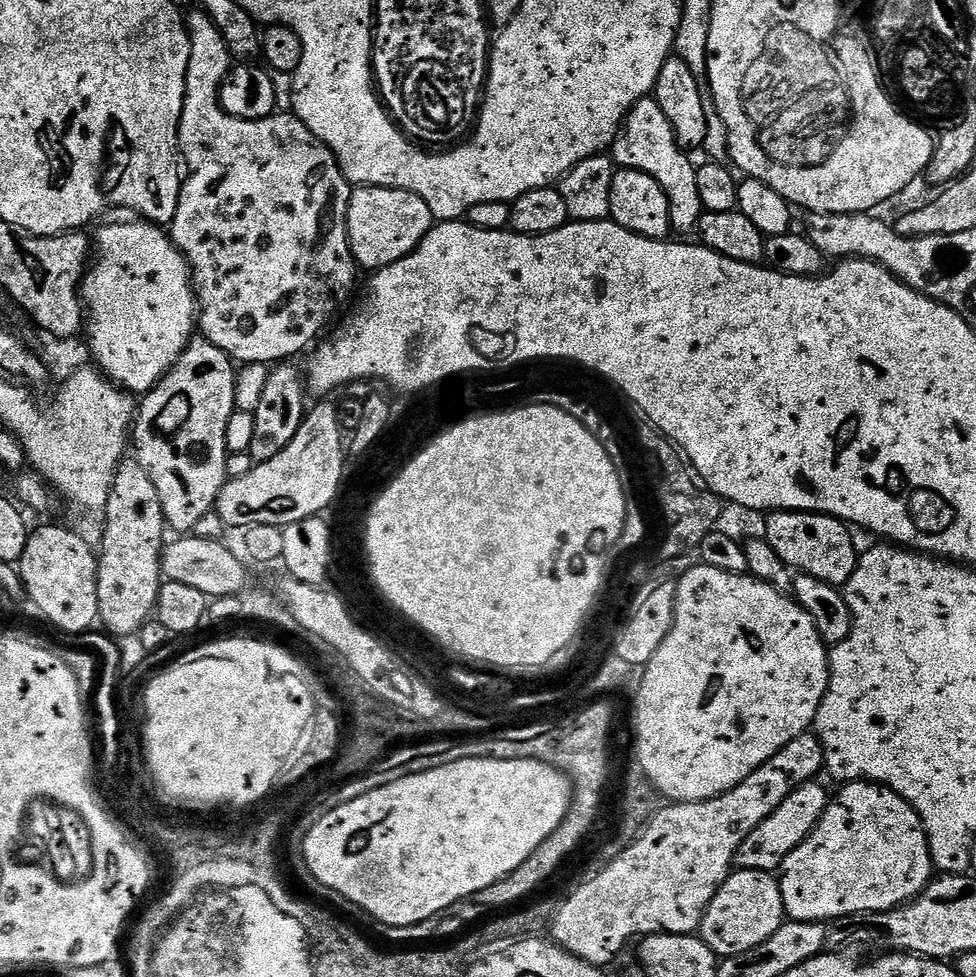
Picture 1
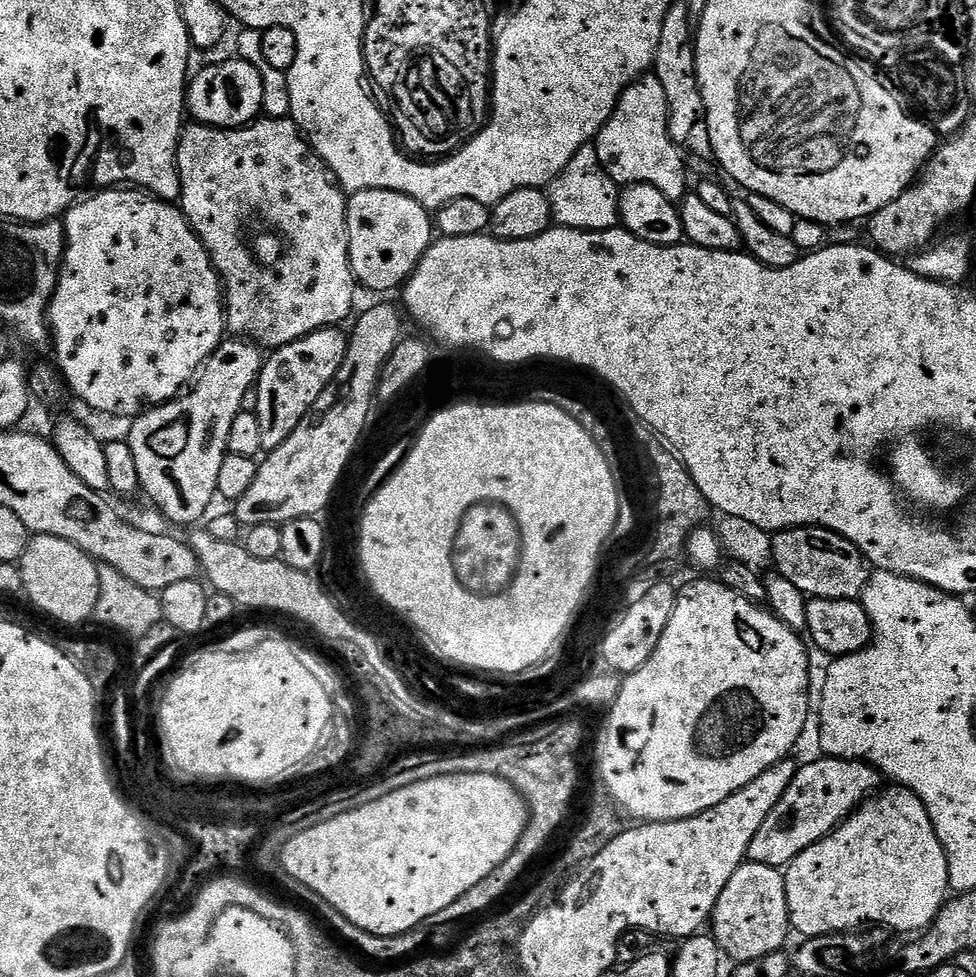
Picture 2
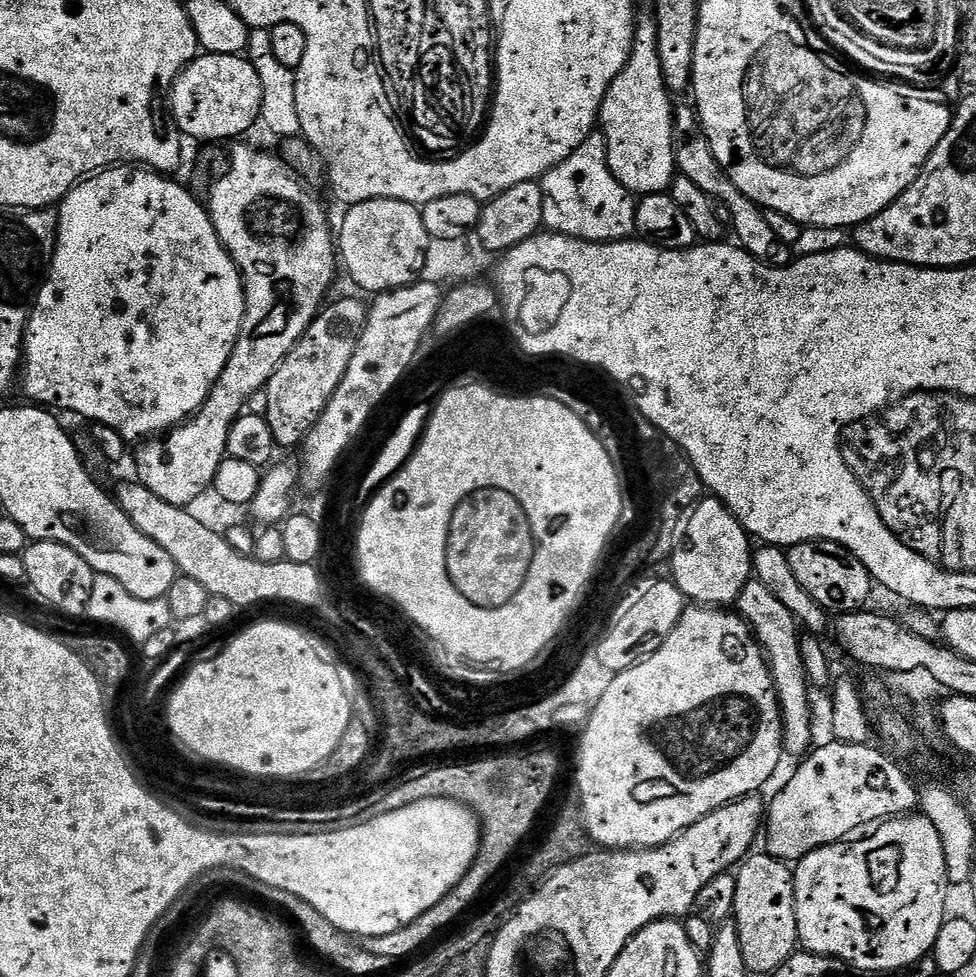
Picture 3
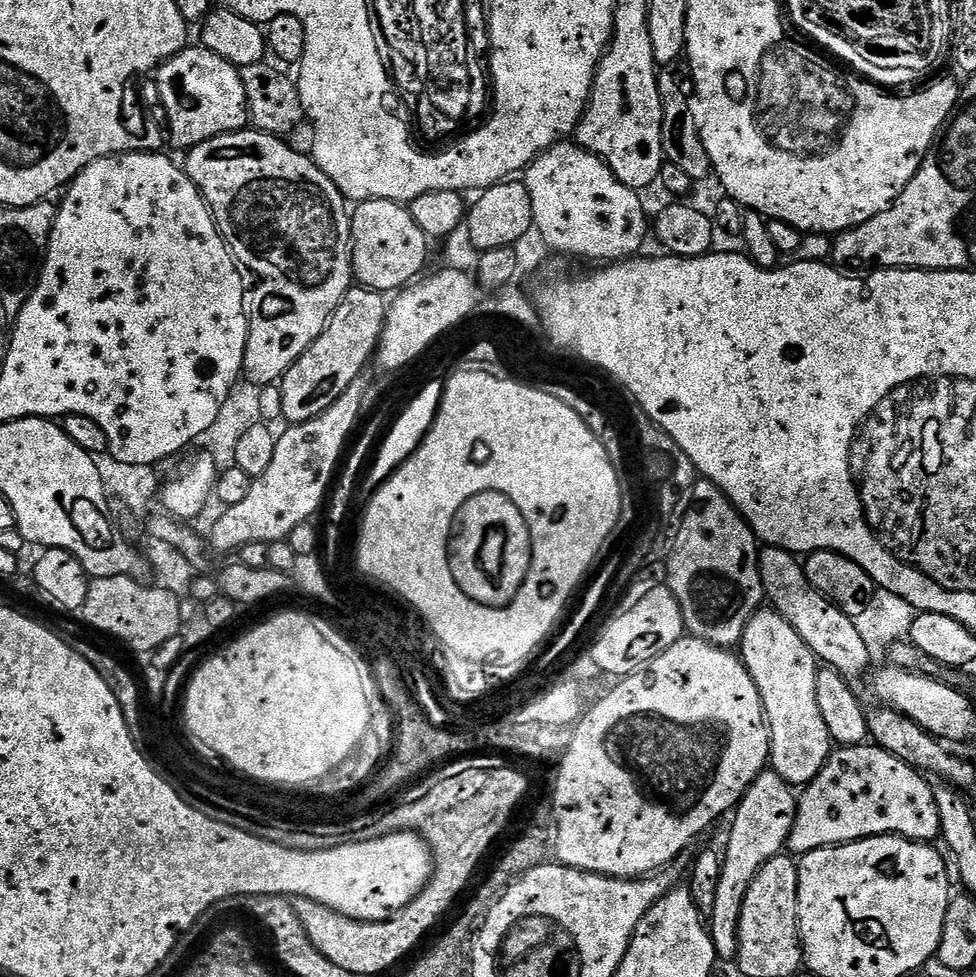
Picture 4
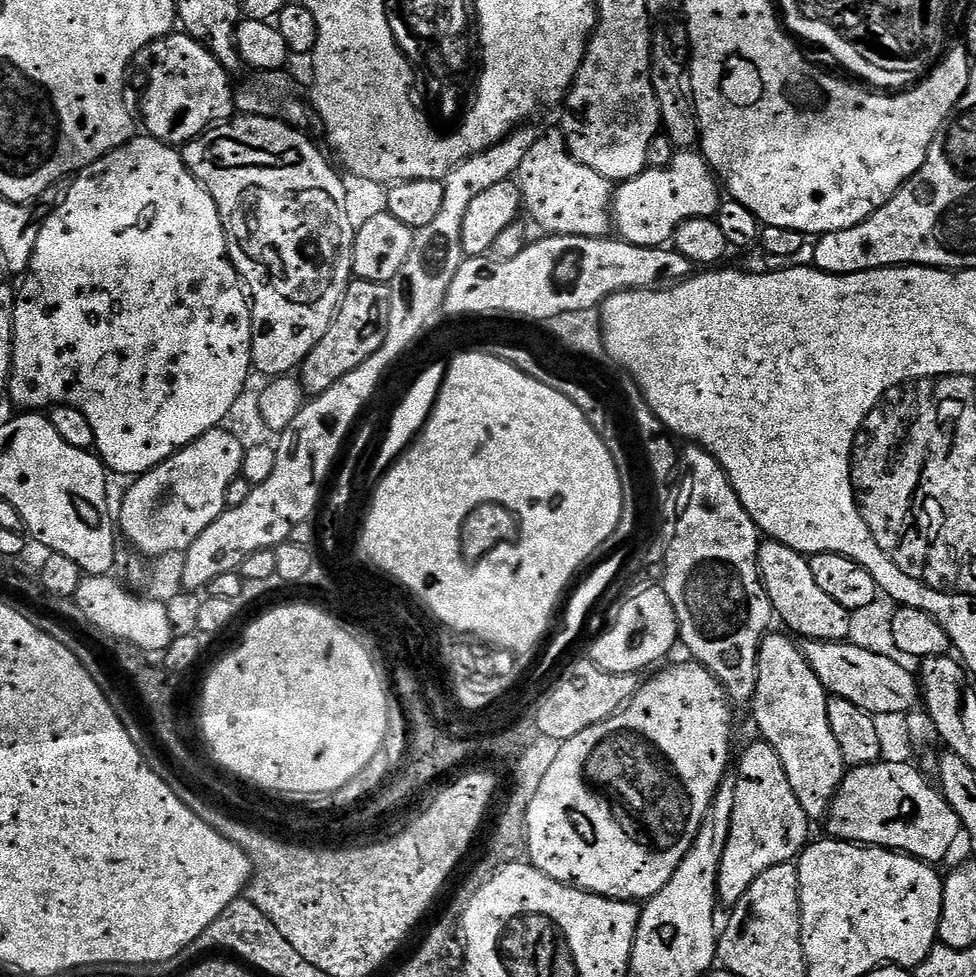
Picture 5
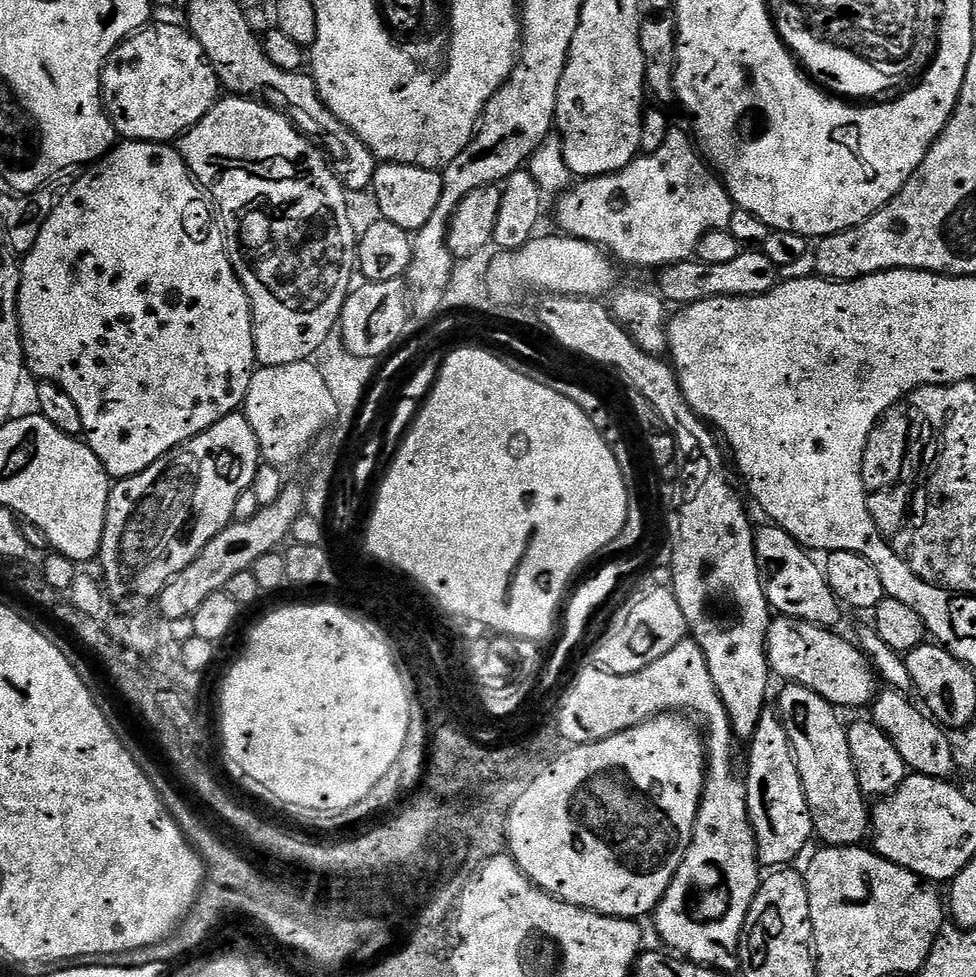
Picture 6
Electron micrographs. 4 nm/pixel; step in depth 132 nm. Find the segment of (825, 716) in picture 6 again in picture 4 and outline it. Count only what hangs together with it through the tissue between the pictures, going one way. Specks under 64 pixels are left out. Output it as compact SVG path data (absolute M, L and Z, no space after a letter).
M761 606L746 622L746 630L738 645L738 655L748 667L754 686L762 698L764 716L768 720L770 738L770 768L793 786L808 784L826 766L834 751L830 730L818 710L818 697L814 694L816 656L802 642L798 630L782 618L775 608Z

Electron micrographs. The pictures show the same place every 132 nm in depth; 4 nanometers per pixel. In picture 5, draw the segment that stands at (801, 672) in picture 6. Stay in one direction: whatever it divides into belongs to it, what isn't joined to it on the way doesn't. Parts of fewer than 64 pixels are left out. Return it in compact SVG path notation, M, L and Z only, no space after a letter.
M804 640L804 657L810 662L814 674L822 682L824 691L854 702L862 711L871 716L896 716L907 714L917 707L922 700L922 688L917 677L899 659L883 657L882 654L870 653L849 642L826 642L825 640Z

